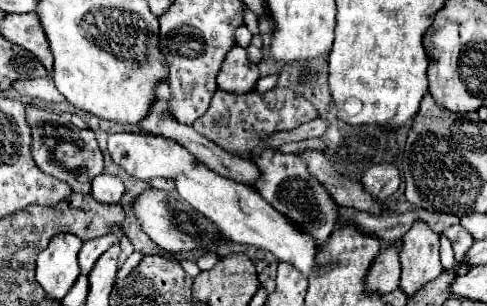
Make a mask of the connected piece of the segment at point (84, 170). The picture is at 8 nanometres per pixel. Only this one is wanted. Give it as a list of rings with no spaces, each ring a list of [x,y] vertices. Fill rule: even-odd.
[[[26,104],[26,118],[32,130],[32,142],[34,142],[32,158],[36,166],[54,178],[68,182],[74,188],[74,192],[88,194],[92,180],[104,170],[102,152],[98,148],[94,132],[70,124],[68,114],[62,114],[58,110],[38,108],[32,104]]]

